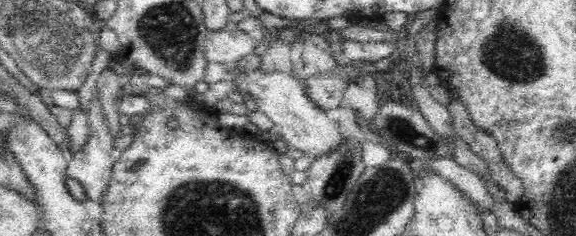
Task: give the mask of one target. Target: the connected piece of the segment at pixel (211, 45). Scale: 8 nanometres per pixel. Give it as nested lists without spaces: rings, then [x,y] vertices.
[[[229,27],[218,32],[210,31],[207,37],[204,54],[209,62],[229,64],[253,54],[255,48],[263,43],[240,29]]]

